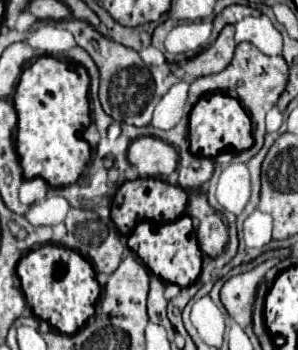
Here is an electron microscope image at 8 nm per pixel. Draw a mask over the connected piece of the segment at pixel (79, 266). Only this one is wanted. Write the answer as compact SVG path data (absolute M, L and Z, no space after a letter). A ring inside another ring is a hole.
M46 244L28 252L18 264L18 276L34 314L64 334L74 334L84 326L84 322L94 314L102 290L92 264L76 250L58 244Z

